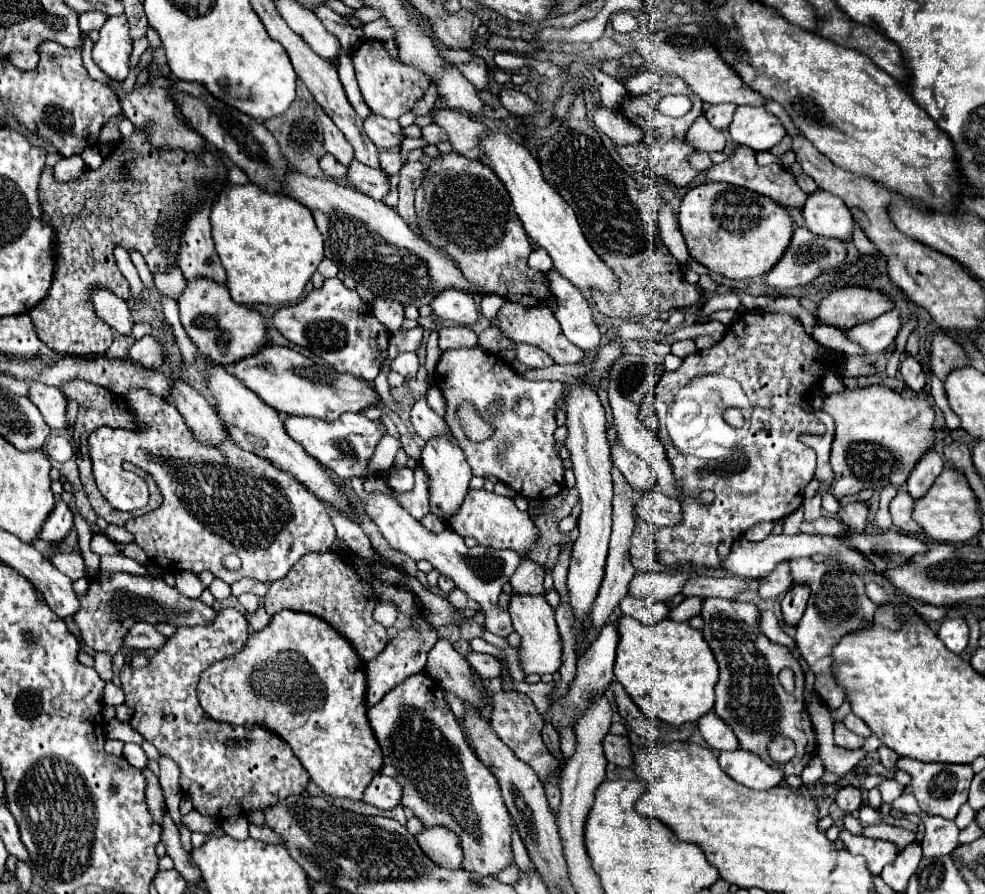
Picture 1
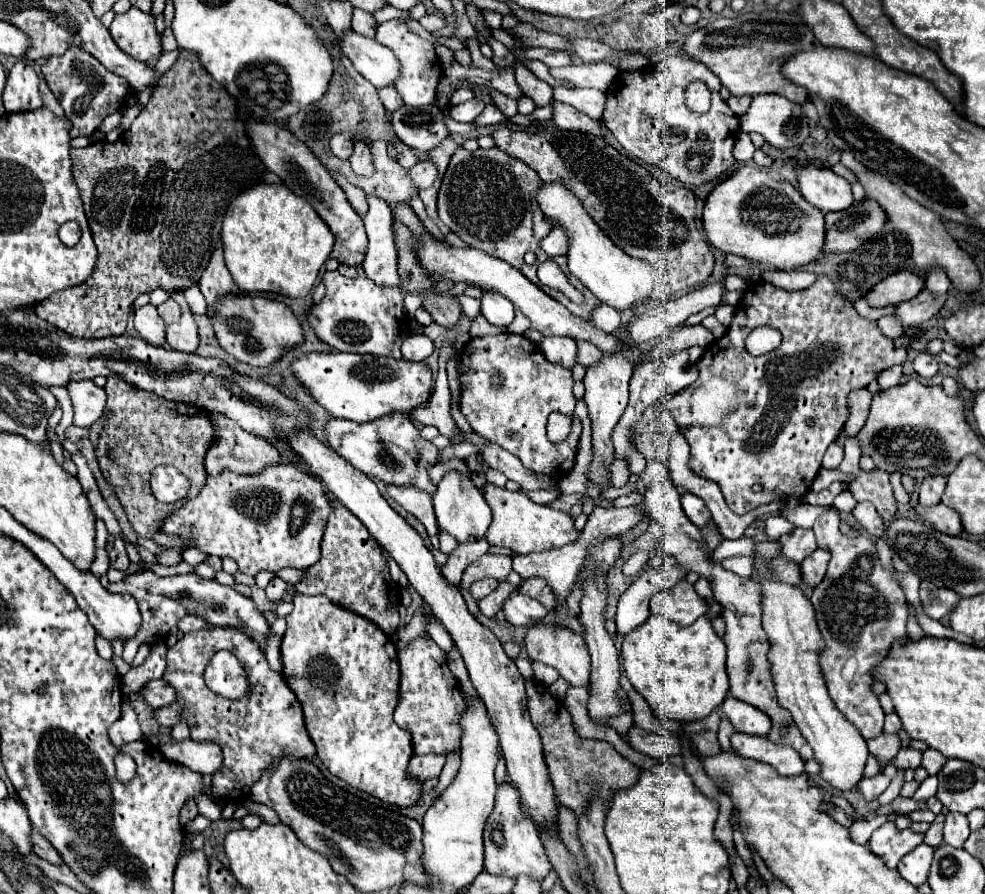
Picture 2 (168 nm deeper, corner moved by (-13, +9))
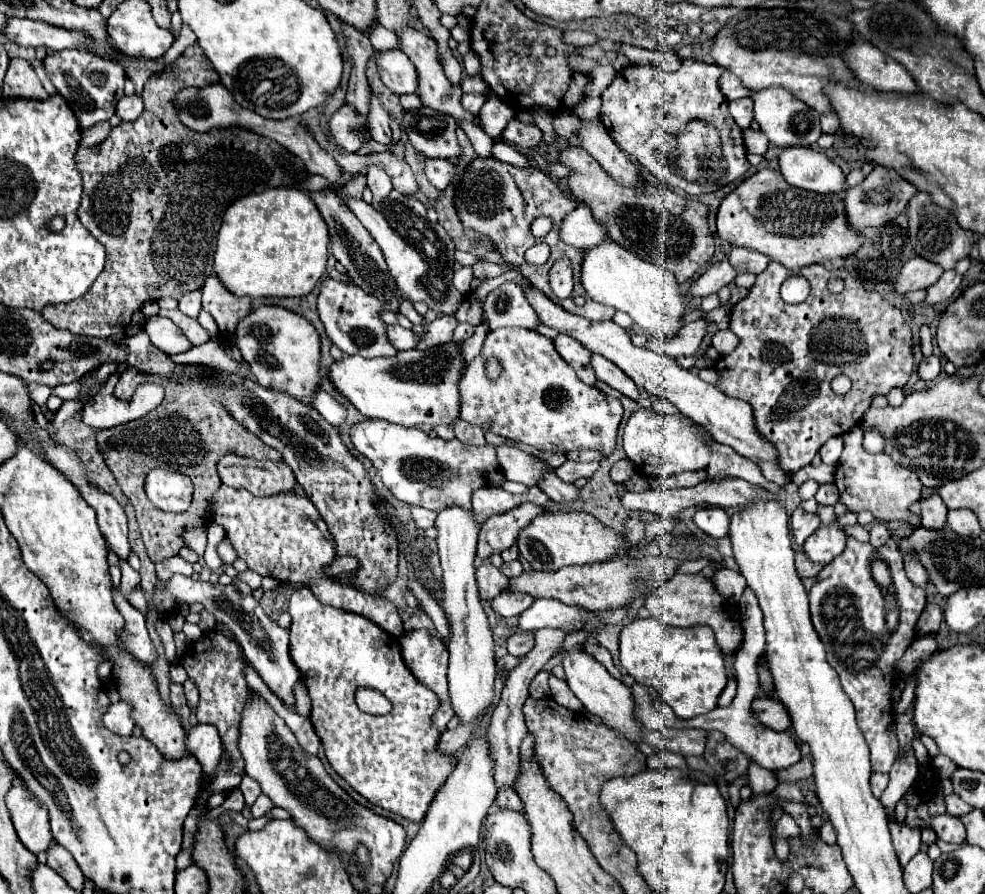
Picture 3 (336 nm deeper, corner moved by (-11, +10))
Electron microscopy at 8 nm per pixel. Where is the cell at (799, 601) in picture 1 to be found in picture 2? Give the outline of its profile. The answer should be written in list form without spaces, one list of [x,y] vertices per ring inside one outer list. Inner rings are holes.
[[[818,548],[816,552],[812,552],[812,556],[808,556],[808,560],[802,562],[802,582],[808,588],[816,588],[822,582],[828,560],[830,560],[830,552],[824,548]]]

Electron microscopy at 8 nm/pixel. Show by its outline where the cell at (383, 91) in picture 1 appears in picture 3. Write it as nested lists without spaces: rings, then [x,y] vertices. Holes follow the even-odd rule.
[[[402,27],[402,29],[396,31],[396,35],[398,35],[398,49],[404,51],[410,57],[410,61],[416,65],[416,71],[418,71],[418,97],[420,97],[422,105],[430,107],[430,109],[436,109],[436,111],[442,111],[446,115],[452,115],[456,121],[474,121],[476,125],[480,125],[476,115],[470,115],[468,111],[462,109],[462,105],[460,105],[460,97],[462,97],[460,87],[450,85],[450,81],[444,77],[444,71],[442,71],[442,65],[438,61],[438,53],[436,53],[436,41],[432,37],[426,37],[424,33],[412,29],[412,27]]]

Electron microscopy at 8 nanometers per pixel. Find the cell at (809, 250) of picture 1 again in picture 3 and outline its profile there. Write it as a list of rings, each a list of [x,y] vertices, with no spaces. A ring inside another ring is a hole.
[[[876,167],[860,185],[856,185],[844,193],[848,227],[862,233],[864,229],[882,227],[882,225],[890,223],[906,209],[906,203],[914,197],[914,193],[916,191],[914,191],[914,187],[910,187],[910,183],[906,183],[904,179],[898,179],[898,175],[892,175],[892,183],[890,183],[890,171],[882,171],[882,167]]]

